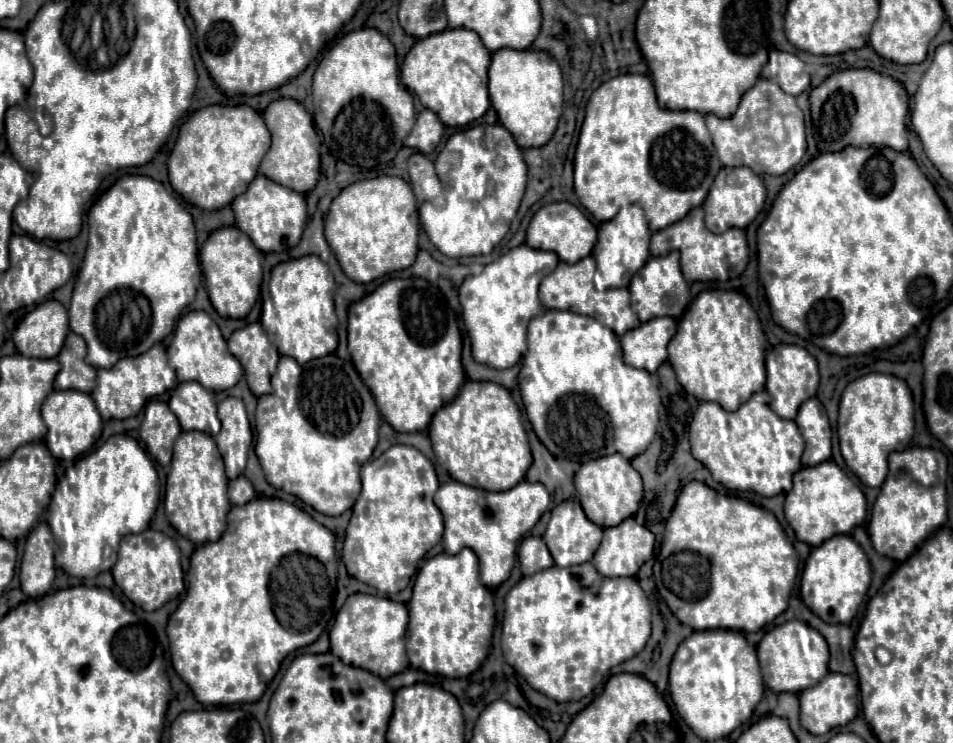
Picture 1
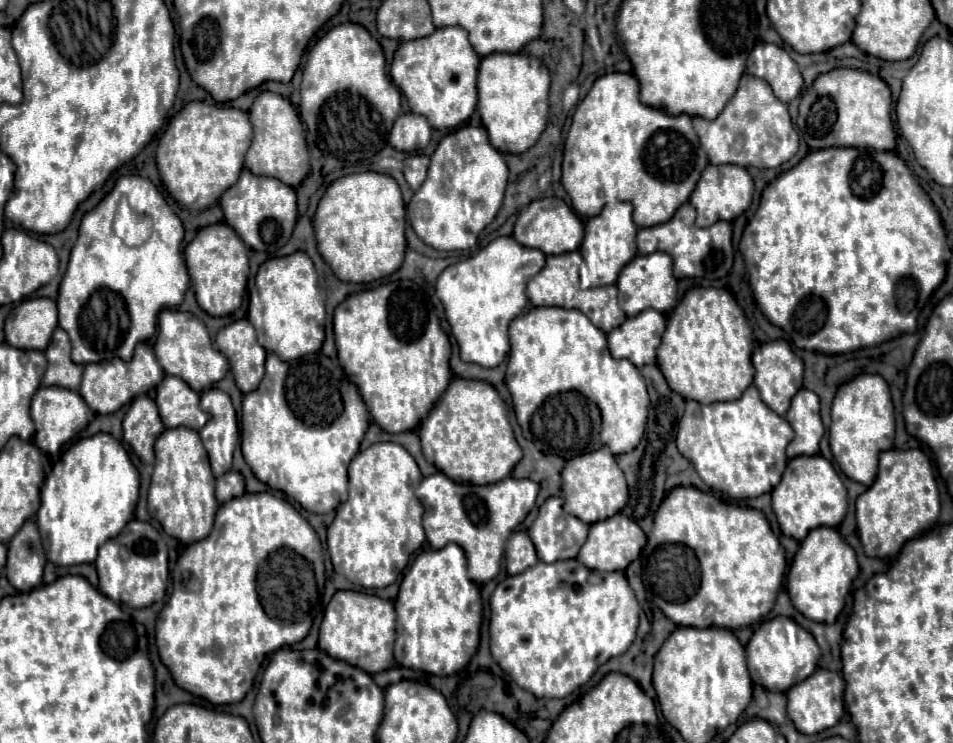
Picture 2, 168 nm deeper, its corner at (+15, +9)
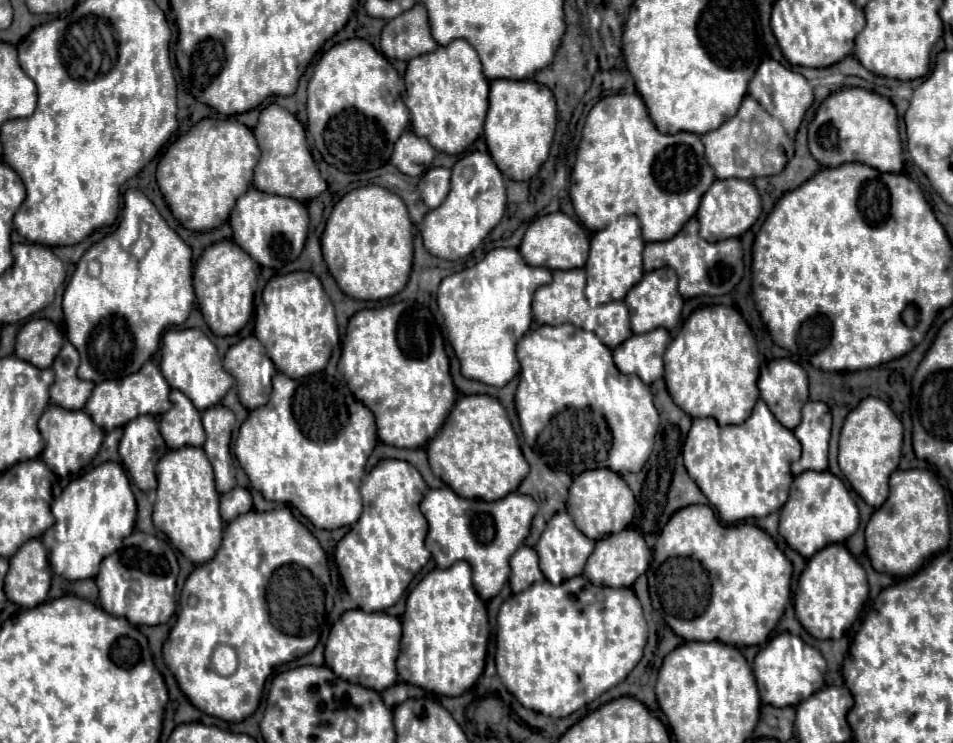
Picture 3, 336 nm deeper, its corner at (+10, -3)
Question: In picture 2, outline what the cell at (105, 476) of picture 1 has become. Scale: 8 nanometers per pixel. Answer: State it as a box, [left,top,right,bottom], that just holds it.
[36,434,139,566]

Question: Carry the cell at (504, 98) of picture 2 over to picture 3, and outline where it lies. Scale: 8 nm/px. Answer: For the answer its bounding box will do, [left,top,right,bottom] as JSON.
[484,80,556,180]

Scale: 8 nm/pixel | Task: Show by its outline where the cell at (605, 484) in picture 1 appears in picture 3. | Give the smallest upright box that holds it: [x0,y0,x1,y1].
[566,468,634,540]

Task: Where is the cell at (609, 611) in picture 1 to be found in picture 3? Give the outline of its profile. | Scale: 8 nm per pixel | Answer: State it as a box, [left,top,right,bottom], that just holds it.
[496,576,648,718]

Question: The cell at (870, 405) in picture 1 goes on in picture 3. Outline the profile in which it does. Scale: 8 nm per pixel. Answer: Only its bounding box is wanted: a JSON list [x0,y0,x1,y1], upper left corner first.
[838,396,902,508]

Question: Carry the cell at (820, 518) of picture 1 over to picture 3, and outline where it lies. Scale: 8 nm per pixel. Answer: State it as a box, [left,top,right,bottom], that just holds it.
[778,470,860,558]

